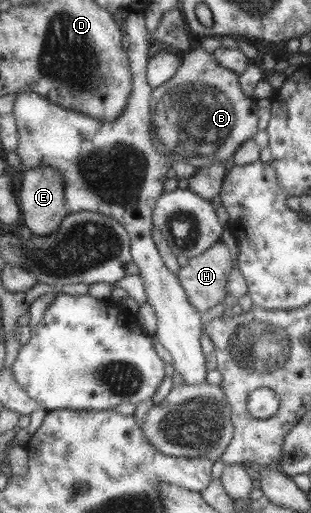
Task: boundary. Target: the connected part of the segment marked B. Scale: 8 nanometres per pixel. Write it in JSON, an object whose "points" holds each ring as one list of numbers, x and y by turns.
{"points":[[196,47,181,53,181,63,170,80,152,89,152,146,158,154,185,159,193,168,233,157,240,143,258,131,254,97,242,94,239,75,220,66,214,55]]}

